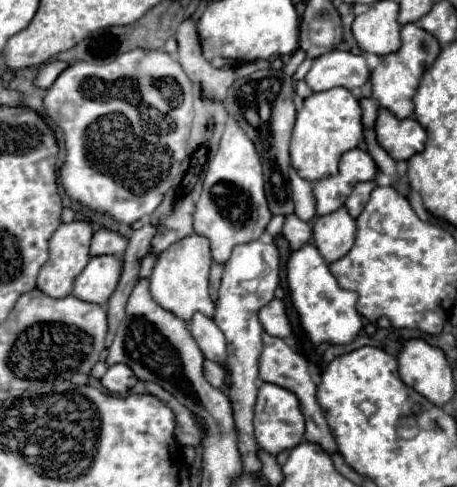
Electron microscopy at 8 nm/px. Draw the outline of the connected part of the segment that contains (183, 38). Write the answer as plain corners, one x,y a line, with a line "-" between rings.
188,17
178,25
176,41
178,41
176,59
186,71
186,75
202,85
206,97
224,99
228,87
232,87
232,83
236,81
236,73
234,69
214,69
202,57
198,33
194,29
194,19

